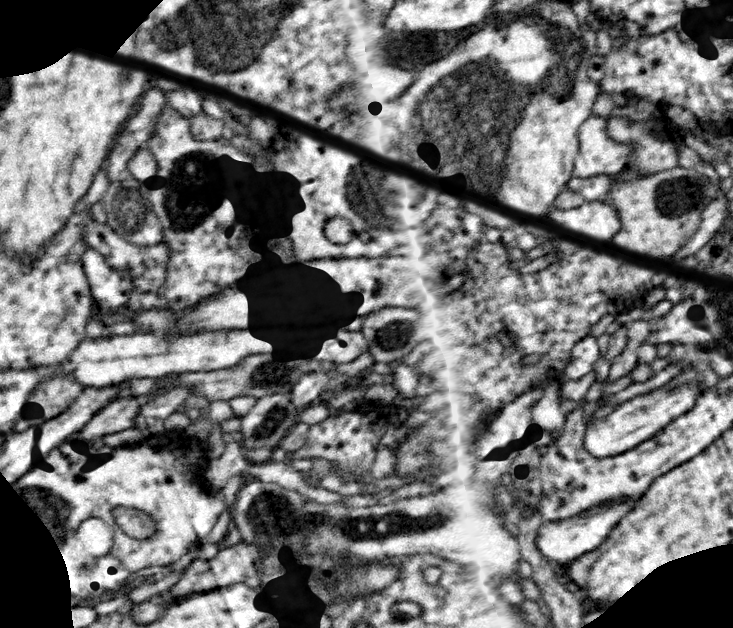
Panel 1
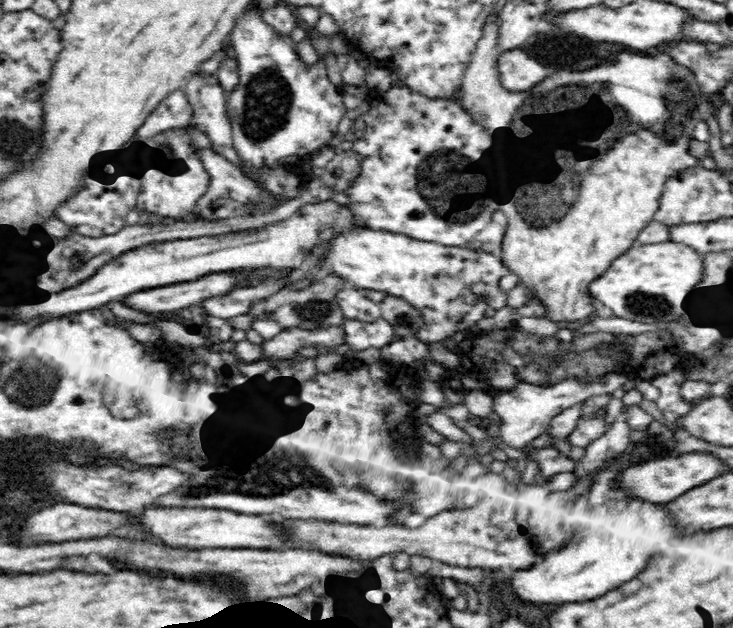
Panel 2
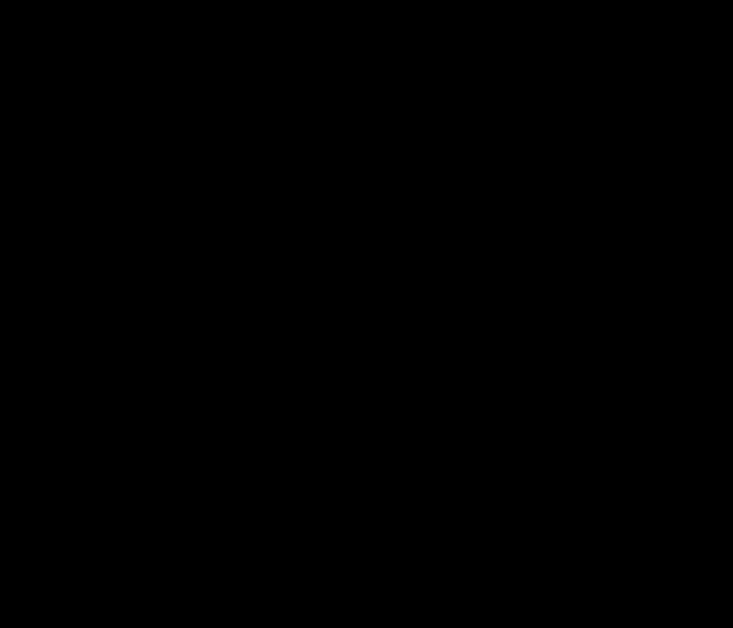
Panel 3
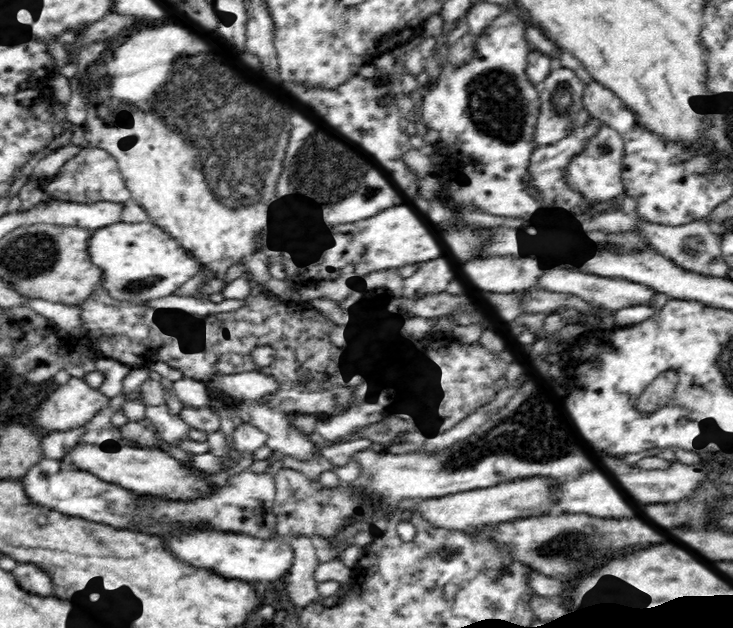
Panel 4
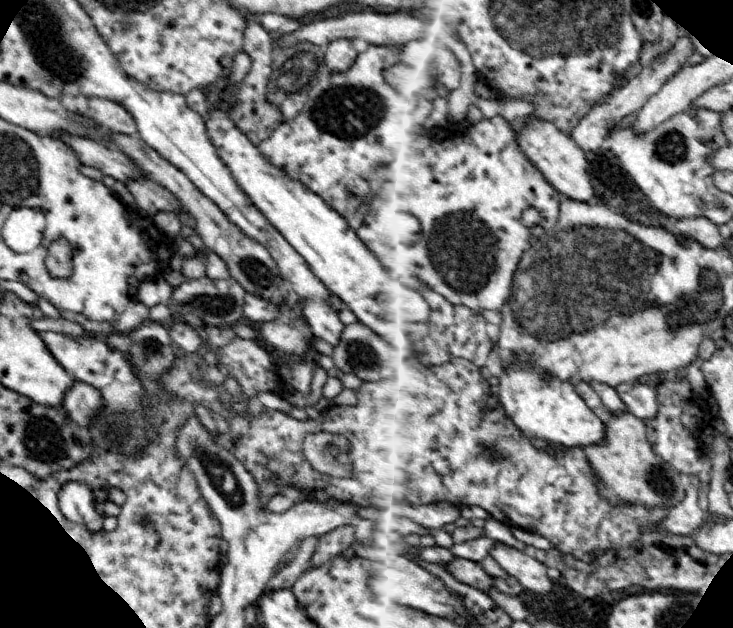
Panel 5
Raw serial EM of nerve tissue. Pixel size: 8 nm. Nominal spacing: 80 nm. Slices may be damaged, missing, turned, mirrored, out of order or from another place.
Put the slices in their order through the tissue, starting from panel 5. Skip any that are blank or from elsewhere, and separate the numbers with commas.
5, 1, 4, 2

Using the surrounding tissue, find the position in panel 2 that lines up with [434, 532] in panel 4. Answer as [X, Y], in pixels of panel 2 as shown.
[367, 560]

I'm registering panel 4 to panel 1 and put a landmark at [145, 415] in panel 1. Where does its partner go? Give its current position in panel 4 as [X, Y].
[604, 301]

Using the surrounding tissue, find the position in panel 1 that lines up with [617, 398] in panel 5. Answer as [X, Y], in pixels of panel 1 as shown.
[582, 176]

